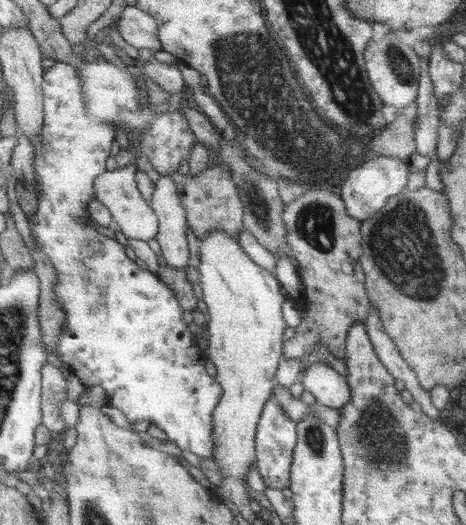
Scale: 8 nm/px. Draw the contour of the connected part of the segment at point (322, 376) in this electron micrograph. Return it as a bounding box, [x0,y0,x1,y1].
[301,363,350,409]

